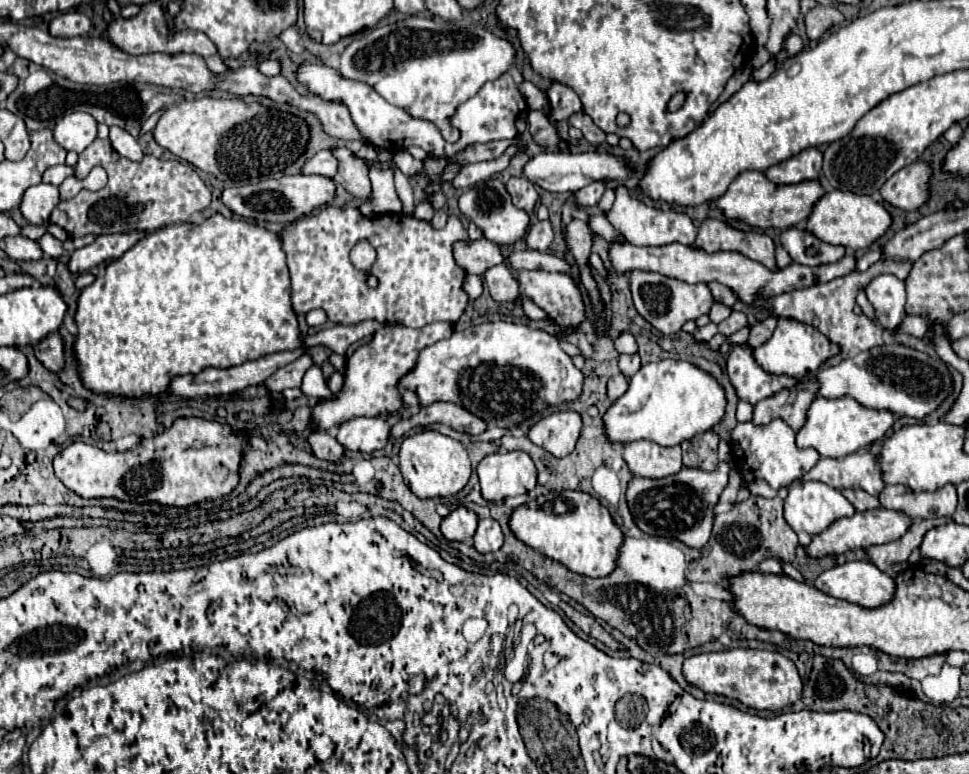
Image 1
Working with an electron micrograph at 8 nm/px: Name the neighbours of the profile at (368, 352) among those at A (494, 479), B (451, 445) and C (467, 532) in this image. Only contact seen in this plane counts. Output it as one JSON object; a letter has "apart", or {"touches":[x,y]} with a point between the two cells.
{"A":"apart","B":"apart","C":"apart"}

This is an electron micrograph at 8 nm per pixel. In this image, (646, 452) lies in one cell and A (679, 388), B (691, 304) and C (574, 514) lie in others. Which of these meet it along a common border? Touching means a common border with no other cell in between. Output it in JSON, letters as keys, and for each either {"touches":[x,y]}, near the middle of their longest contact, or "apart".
{"A":{"touches":[653,441]},"B":"apart","C":"apart"}

